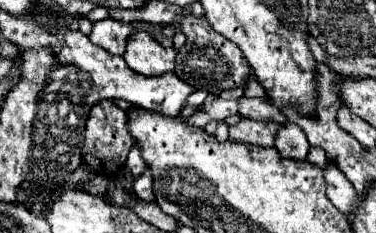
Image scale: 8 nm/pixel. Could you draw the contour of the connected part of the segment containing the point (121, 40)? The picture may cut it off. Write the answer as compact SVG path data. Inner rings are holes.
M104 19L104 21L94 21L92 33L88 37L94 45L100 45L114 55L122 55L122 47L126 47L126 35L130 35L132 29L134 27L118 23L114 19Z

